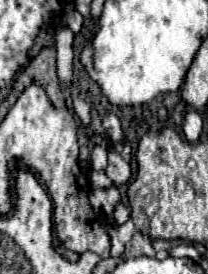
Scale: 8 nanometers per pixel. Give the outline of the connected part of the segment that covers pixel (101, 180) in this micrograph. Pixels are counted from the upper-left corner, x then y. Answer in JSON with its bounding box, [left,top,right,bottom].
[90,170,112,188]

